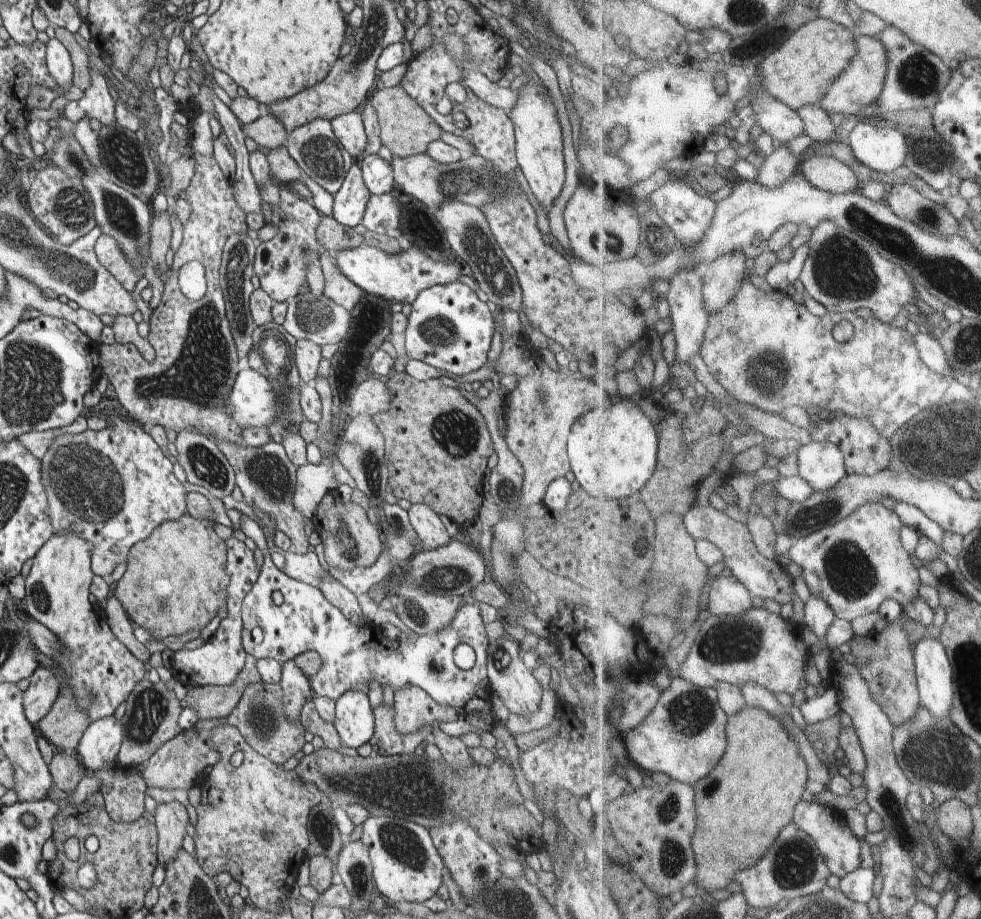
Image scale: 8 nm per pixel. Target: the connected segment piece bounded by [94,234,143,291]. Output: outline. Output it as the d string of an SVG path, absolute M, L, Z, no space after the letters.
M102 234L96 240L94 251L98 263L108 270L126 291L134 291L136 283L143 275L142 268L134 269L126 261L118 244L106 234Z

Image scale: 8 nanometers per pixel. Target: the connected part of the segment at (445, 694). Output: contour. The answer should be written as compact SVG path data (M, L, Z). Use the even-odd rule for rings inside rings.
M268 552L264 553L264 565L259 570L259 578L254 582L253 588L241 605L241 618L243 619L244 649L247 655L251 655L256 660L270 658L282 666L305 651L313 651L318 654L321 659L321 667L309 678L313 695L321 695L336 702L342 694L349 691L367 694L370 684L375 681L382 688L389 686L395 694L399 689L404 689L409 685L424 690L438 705L450 706L465 718L475 712L480 713L478 714L480 718L486 718L486 716L495 718L492 703L493 692L487 680L487 645L490 638L485 632L478 603L460 606L454 619L451 620L451 624L438 633L426 635L411 633L405 642L402 642L401 638L390 641L386 636L383 636L378 621L362 625L350 622L346 615L323 596L319 587L290 579L278 570ZM275 590L284 596L284 602L280 606L276 606L271 598ZM460 642L466 642L476 654L476 664L469 670L461 670L452 659L452 650Z

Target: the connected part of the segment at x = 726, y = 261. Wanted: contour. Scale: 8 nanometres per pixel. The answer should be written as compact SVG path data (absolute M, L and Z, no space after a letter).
M737 251L701 268L710 313L722 311L738 297L750 276L748 258L743 251Z

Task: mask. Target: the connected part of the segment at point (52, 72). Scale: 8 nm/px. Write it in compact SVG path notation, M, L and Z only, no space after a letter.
M56 38L50 39L46 45L45 64L49 76L60 87L68 86L73 82L73 65L68 50Z

